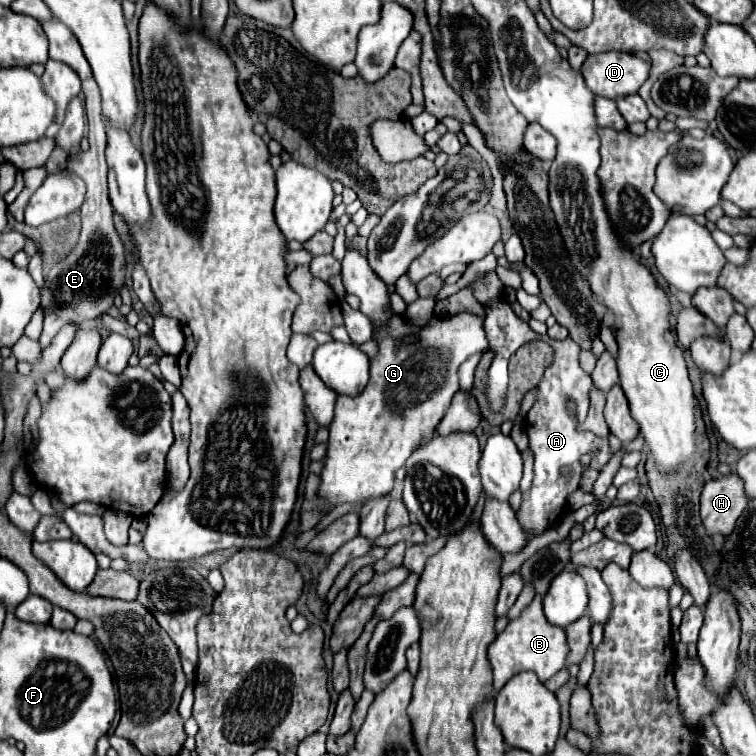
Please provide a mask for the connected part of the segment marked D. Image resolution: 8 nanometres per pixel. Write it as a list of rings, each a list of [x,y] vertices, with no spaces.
[[[603,52],[589,54],[581,74],[587,88],[605,98],[621,94],[635,94],[649,78],[651,64],[639,56],[627,52]]]

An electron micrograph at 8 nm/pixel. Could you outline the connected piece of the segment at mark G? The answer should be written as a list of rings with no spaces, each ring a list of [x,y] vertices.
[[[461,312],[461,314],[451,316],[451,318],[433,318],[433,320],[429,322],[429,326],[419,332],[419,338],[421,338],[419,346],[413,346],[413,348],[409,350],[409,346],[403,344],[399,352],[393,352],[395,340],[397,340],[399,336],[403,338],[405,334],[409,334],[409,324],[407,324],[407,322],[403,320],[403,316],[401,316],[401,320],[397,320],[397,324],[393,324],[393,336],[389,336],[389,340],[385,340],[385,342],[377,342],[377,344],[379,344],[379,352],[377,352],[377,356],[371,360],[369,384],[365,386],[365,390],[363,390],[359,396],[353,396],[353,398],[351,398],[351,396],[339,396],[339,398],[337,398],[337,404],[335,404],[335,418],[333,418],[333,422],[331,422],[331,426],[329,426],[327,456],[325,456],[325,460],[323,460],[325,466],[323,466],[323,470],[321,470],[321,484],[319,484],[319,488],[317,488],[317,496],[319,496],[321,502],[329,502],[329,504],[333,504],[333,506],[337,506],[337,504],[365,504],[365,502],[371,500],[371,498],[389,496],[391,490],[393,490],[393,484],[395,484],[395,470],[403,468],[405,462],[407,462],[407,458],[409,458],[419,446],[423,446],[427,440],[431,440],[431,438],[435,436],[437,424],[441,422],[441,418],[443,418],[443,414],[447,412],[447,408],[449,408],[449,404],[451,404],[455,392],[459,390],[459,382],[457,382],[457,368],[459,368],[459,364],[465,362],[465,360],[467,360],[469,356],[473,356],[473,354],[483,354],[483,352],[489,348],[489,340],[487,340],[487,334],[485,334],[485,328],[483,328],[483,320],[481,320],[479,316],[469,316],[469,312]]]

